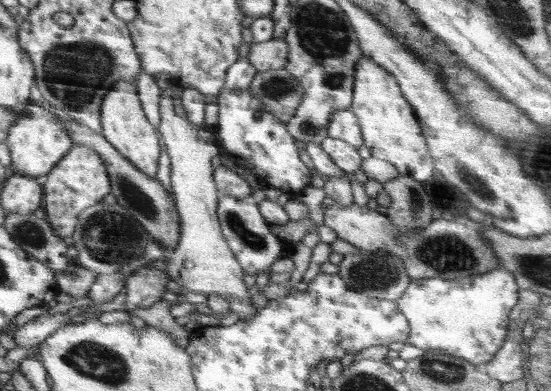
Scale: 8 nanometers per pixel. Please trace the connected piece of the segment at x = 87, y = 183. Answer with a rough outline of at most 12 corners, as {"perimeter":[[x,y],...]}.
{"perimeter":[[75,145],[50,172],[44,208],[58,235],[113,183],[103,155]]}

